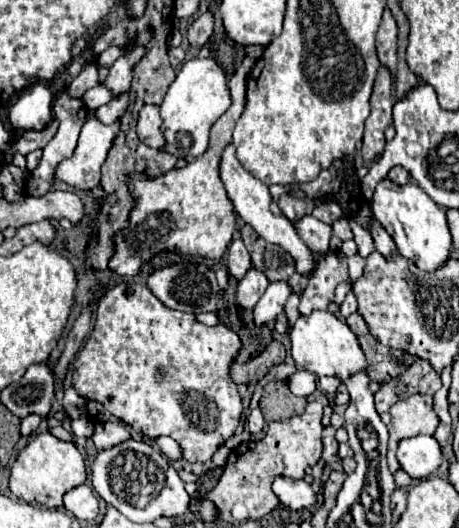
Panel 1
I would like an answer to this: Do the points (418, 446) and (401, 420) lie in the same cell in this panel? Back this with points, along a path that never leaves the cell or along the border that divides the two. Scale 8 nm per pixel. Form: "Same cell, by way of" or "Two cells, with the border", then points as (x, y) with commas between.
Two cells, with the border (399, 468), (399, 462), (397, 459), (397, 449), (402, 440), (421, 435), (428, 435), (434, 437)

